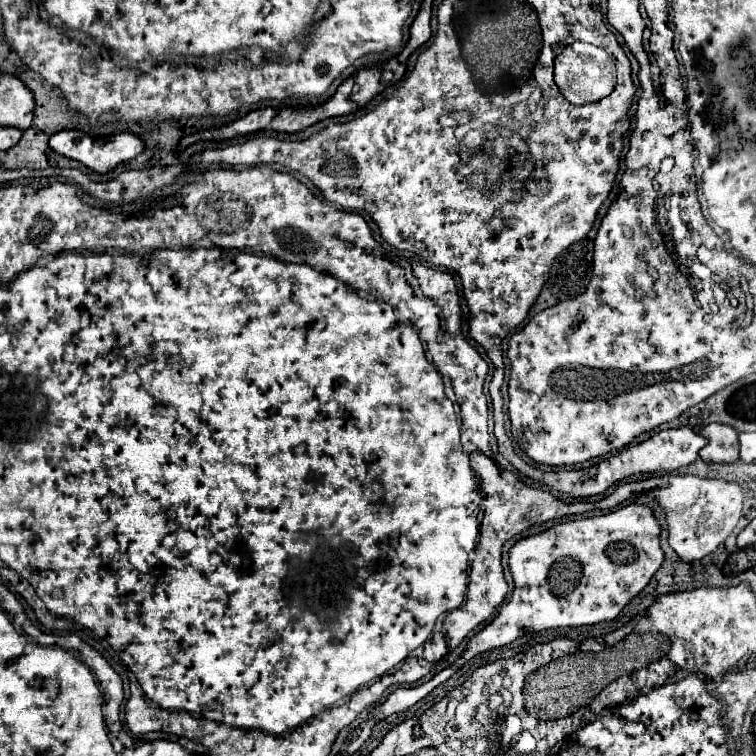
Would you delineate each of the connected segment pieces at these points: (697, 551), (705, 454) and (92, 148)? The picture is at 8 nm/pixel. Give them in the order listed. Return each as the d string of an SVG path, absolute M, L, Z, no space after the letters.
M667 474L659 478L659 482L661 484L657 484L657 480L653 478L653 482L649 486L645 482L643 488L647 488L645 492L649 492L653 498L657 498L659 506L667 514L671 548L685 562L701 560L703 556L715 552L741 518L743 508L741 486L735 482L727 482L723 478L699 478L689 474L685 476Z
M707 424L699 430L701 436L709 438L709 444L701 448L699 456L705 462L735 462L739 460L739 438L737 430L727 424Z
M63 130L51 136L49 146L87 168L105 174L119 162L139 156L145 148L143 140L133 132L121 132L107 138L91 138L79 130Z

